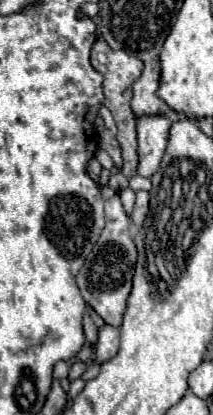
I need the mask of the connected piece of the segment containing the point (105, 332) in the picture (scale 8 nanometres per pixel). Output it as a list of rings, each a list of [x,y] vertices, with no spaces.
[[[103,324],[99,328],[99,340],[95,344],[95,360],[105,362],[113,358],[119,350],[119,328],[111,324]]]

